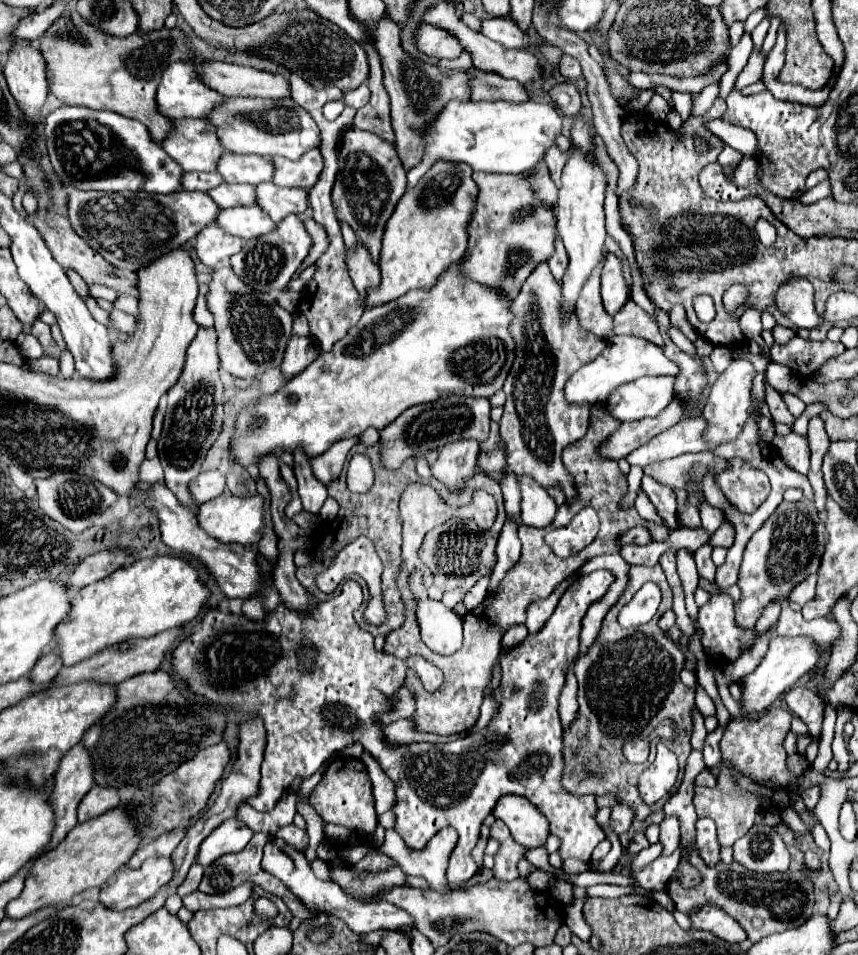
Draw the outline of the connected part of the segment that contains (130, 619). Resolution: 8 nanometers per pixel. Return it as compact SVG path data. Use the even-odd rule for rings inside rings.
M175 554L153 556L135 560L115 574L81 588L71 598L69 616L55 628L55 642L63 660L63 666L73 666L105 646L117 644L127 638L145 638L163 630L183 626L191 622L205 602L209 600L209 588L197 576L197 568Z

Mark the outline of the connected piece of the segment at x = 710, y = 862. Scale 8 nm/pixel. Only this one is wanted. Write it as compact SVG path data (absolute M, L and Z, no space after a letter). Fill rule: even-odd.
M701 818L697 820L697 836L695 836L695 846L699 852L699 858L707 864L707 866L715 866L721 858L721 846L717 842L717 834L715 834L715 822L711 822L711 818Z

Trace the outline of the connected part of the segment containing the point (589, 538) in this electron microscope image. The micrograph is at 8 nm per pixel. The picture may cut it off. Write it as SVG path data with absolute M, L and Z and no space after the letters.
M591 506L583 508L575 514L575 518L557 530L547 530L545 542L553 548L553 552L561 558L567 558L571 554L577 554L581 548L593 542L599 530L599 518Z

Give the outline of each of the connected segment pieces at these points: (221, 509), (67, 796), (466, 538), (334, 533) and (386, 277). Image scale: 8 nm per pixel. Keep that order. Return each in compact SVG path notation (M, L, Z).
M259 492L245 496L245 498L227 494L227 496L219 496L219 498L213 498L211 502L201 504L197 520L211 536L215 536L223 542L237 542L243 546L255 546L261 540L263 528L265 528L263 508L265 508L265 498Z
M81 742L61 758L59 770L55 774L55 788L51 794L51 802L57 814L57 826L47 850L55 848L77 824L77 806L93 786L95 766L91 764L93 758Z
M475 474L469 482L469 486L477 486L487 490L495 500L497 500L497 518L495 524L489 530L471 530L465 522L457 524L457 526L449 526L443 530L433 530L425 536L419 556L423 556L423 562L433 568L433 580L435 586L441 590L453 590L453 588L465 588L471 590L475 586L475 582L479 582L479 578L485 578L491 574L497 556L495 556L495 546L501 534L501 528L505 524L505 510L503 510L503 496L501 496L501 488L497 482L491 482L487 476L483 474Z
M377 442L377 444L373 444L373 446L363 446L363 444L357 444L355 446L357 448L357 452L363 452L363 454L367 454L367 456L371 456L371 460L373 460L373 468L375 468L375 484L373 484L373 488L367 492L367 494L353 494L353 492L349 492L347 490L347 486L345 486L345 480L339 476L337 480L333 480L333 482L329 482L327 484L327 490L329 490L329 496L331 498L335 498L337 502L339 502L339 516L331 522L330 525L325 525L323 528L323 532L325 533L324 536L320 535L317 536L317 544L315 544L312 555L313 561L311 564L306 566L301 566L301 568L297 568L297 578L299 578L299 582L303 584L303 586L307 586L307 590L311 592L311 594L315 594L319 600L327 600L327 596L329 594L323 594L321 590L315 590L316 582L315 578L316 575L321 572L324 568L327 568L329 564L331 564L333 558L349 543L353 540L357 539L357 536L367 536L373 544L375 544L375 550L377 550L377 554L379 554L379 558L381 558L381 562L383 564L383 573L381 575L381 594L383 594L383 604L385 604L385 614L387 614L387 618L385 618L385 622L383 624L379 624L379 626L371 626L371 624L367 624L364 621L364 609L366 608L369 599L366 599L364 596L364 602L361 609L357 610L354 613L354 618L358 624L358 626L373 635L373 637L378 635L387 636L389 633L393 632L395 628L399 628L403 622L405 622L405 604L403 604L403 598L401 598L401 594L399 594L399 588L397 588L397 576L399 576L399 570L401 570L401 540L399 540L399 496L403 494L403 490L405 490L405 486L409 484L409 482L417 482L417 480L421 480L419 476L417 476L417 472L415 472L415 464L413 464L413 458L407 458L397 470L387 470L385 466L383 466L383 462L381 462L381 442Z
M439 160L413 190L403 194L383 234L381 284L367 294L365 306L373 308L391 302L411 288L431 288L449 264L463 258L467 250L467 224L479 192L471 174L473 168L463 162Z

